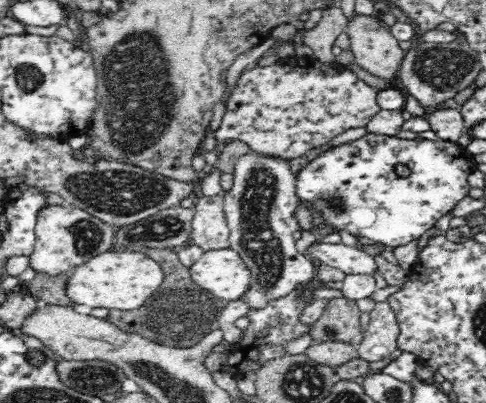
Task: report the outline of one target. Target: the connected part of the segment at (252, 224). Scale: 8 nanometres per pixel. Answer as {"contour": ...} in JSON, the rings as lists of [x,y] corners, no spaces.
{"contour":[[[253,150],[239,156],[233,169],[233,188],[223,198],[223,208],[230,230],[230,247],[241,257],[250,272],[247,290],[240,296],[248,310],[263,310],[293,290],[316,283],[313,260],[295,247],[291,234],[299,229],[293,210],[299,199],[295,197],[295,173],[289,159],[265,155]]]}

